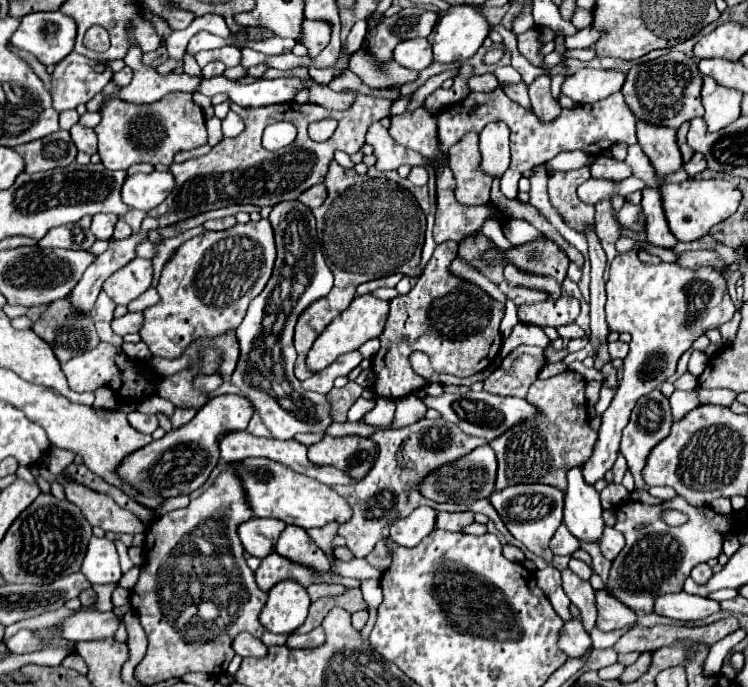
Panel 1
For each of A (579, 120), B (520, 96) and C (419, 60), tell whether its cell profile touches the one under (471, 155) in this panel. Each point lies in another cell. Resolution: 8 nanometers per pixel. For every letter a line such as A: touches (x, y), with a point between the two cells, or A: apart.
A: touches (460, 140)
B: apart
C: apart

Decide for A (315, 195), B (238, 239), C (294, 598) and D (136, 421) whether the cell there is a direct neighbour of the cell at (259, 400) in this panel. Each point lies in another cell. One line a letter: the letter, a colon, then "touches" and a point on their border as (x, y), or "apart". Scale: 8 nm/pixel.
A: touches (304, 205)
B: touches (270, 275)
C: apart
D: apart

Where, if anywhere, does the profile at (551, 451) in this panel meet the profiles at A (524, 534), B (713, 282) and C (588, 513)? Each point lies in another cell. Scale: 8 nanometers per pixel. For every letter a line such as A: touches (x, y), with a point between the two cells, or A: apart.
A: touches (532, 483)
B: touches (592, 451)
C: touches (566, 475)

